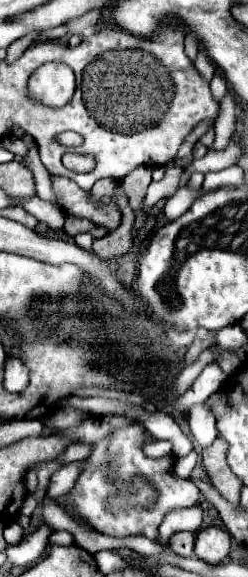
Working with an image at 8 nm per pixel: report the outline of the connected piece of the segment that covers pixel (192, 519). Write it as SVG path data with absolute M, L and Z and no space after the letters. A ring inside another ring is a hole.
M193 505L193 507L183 507L183 509L175 509L175 511L169 511L161 523L161 529L159 529L159 535L161 535L161 545L167 545L169 537L175 533L175 531L197 531L203 523L203 509Z

